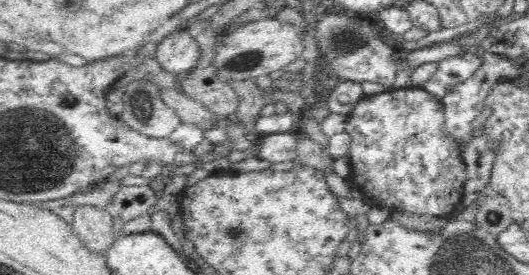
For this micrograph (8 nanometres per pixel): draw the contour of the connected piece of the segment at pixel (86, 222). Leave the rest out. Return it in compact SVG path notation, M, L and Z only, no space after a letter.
M79 205L74 208L71 225L87 249L105 253L117 238L113 233L113 219L105 208Z

